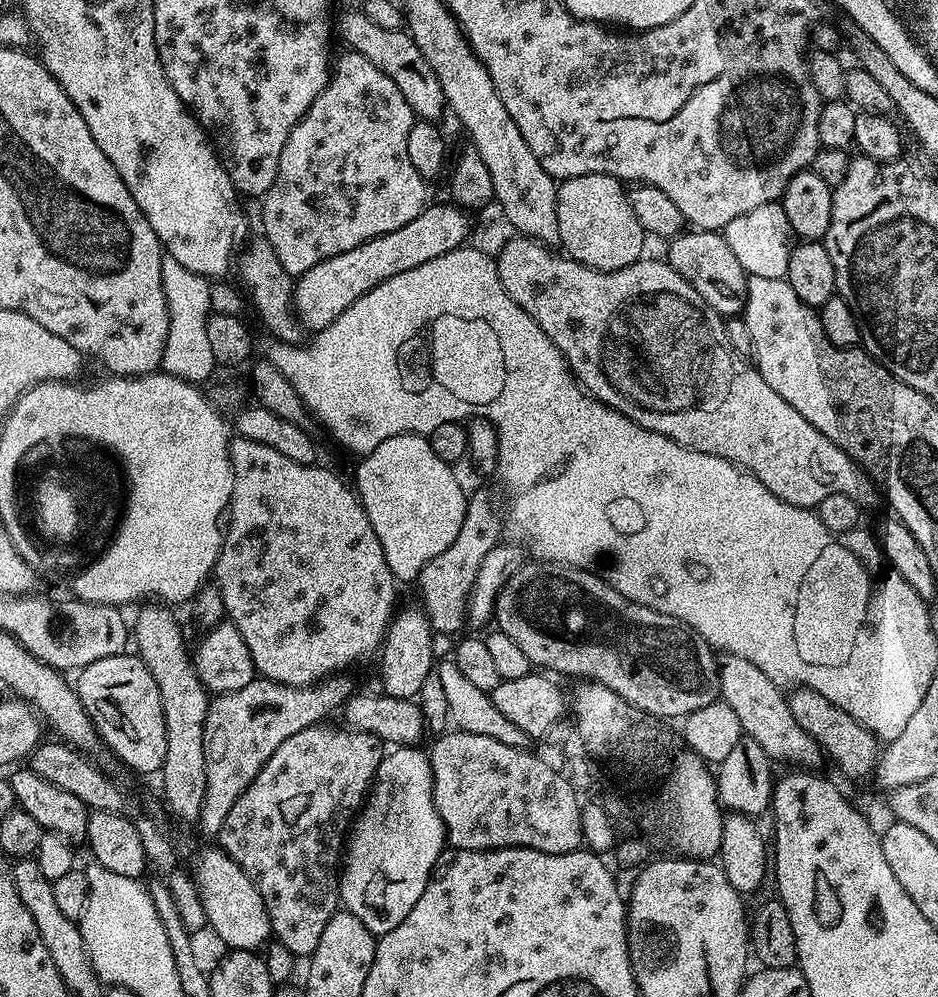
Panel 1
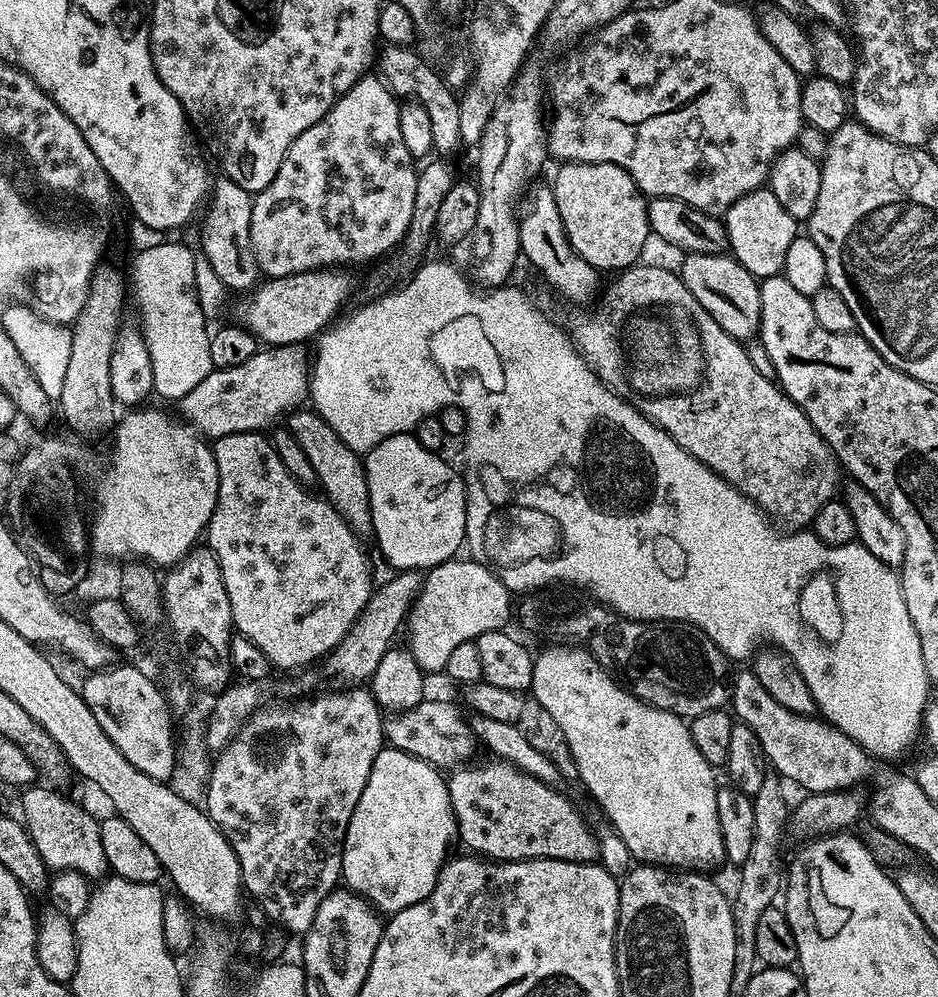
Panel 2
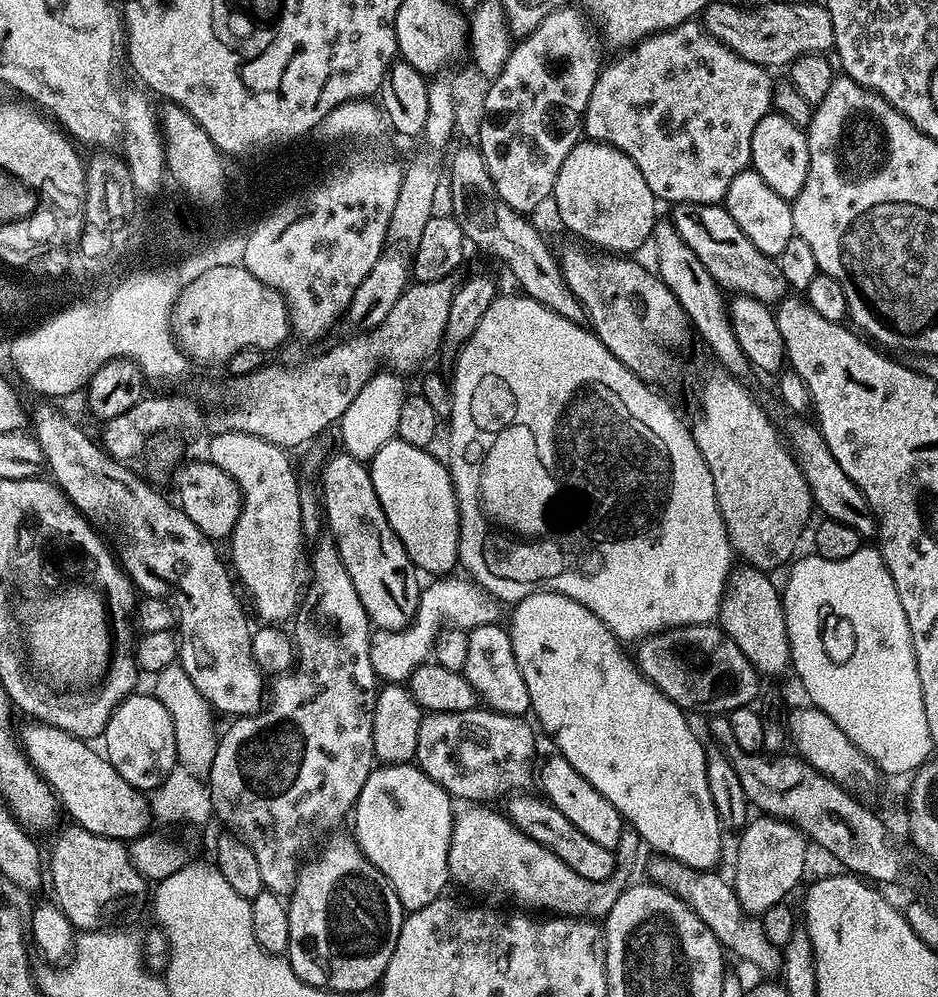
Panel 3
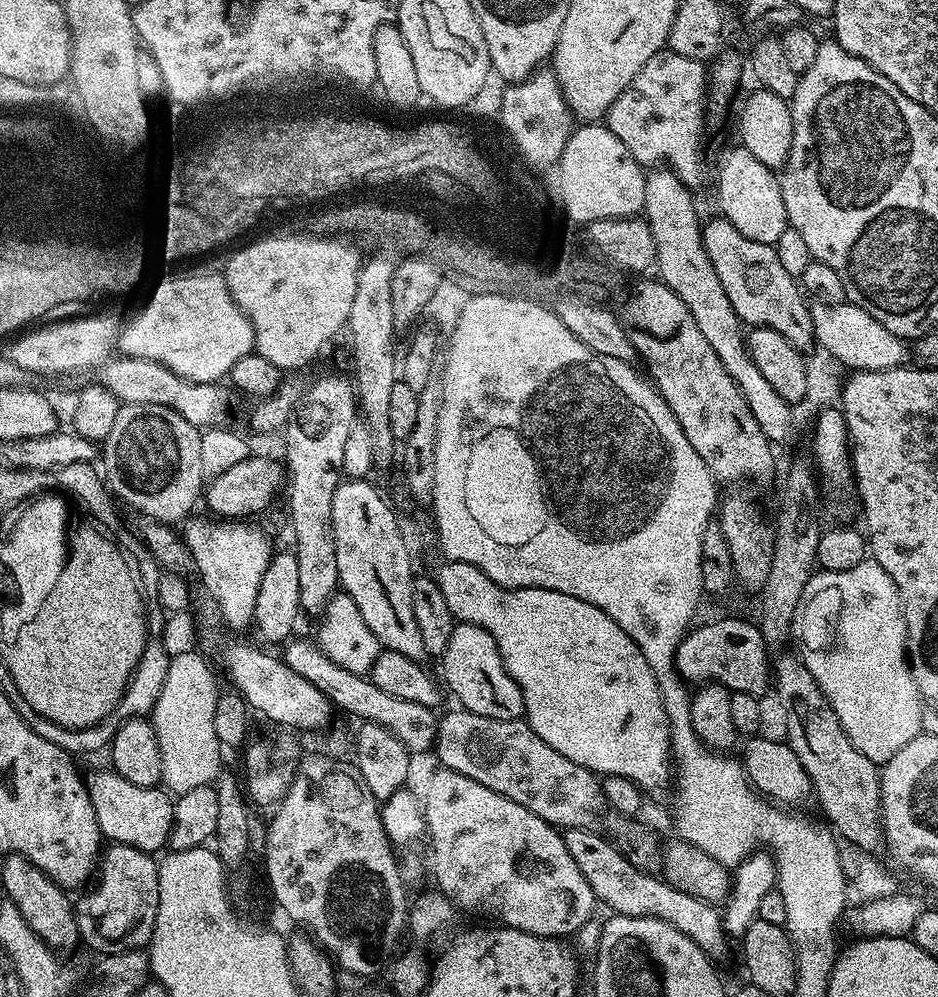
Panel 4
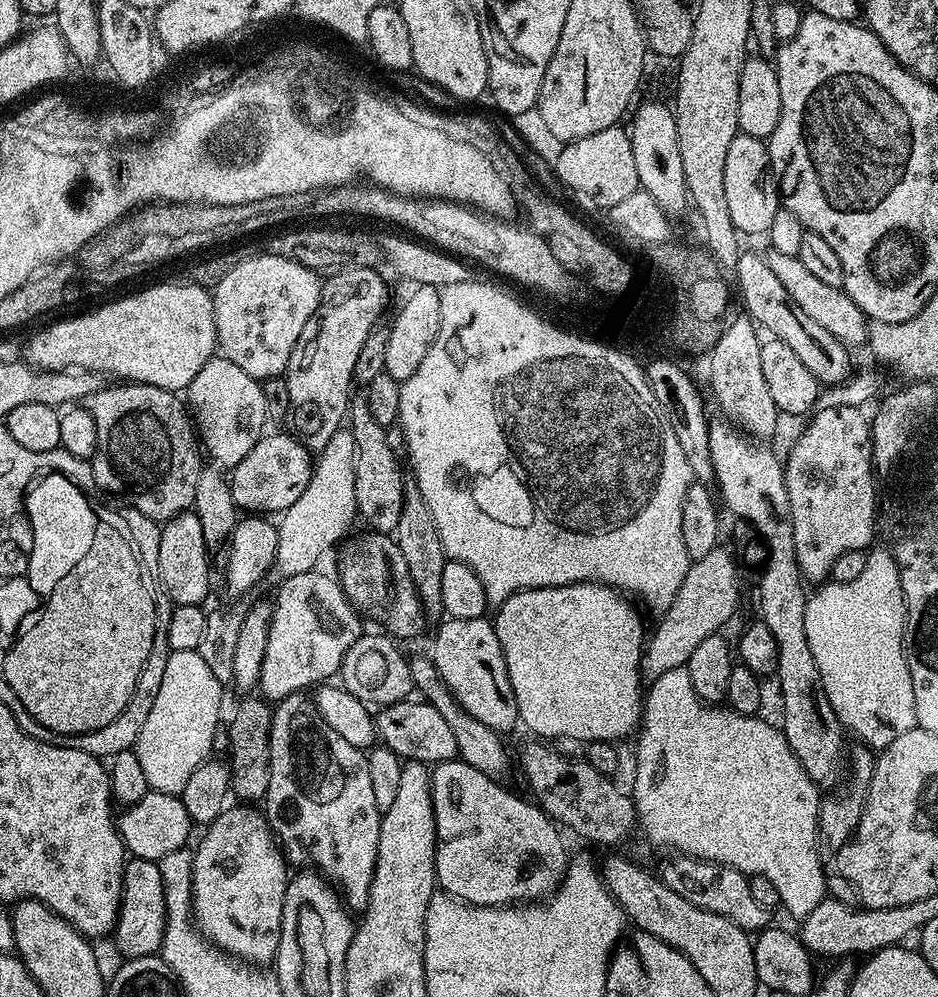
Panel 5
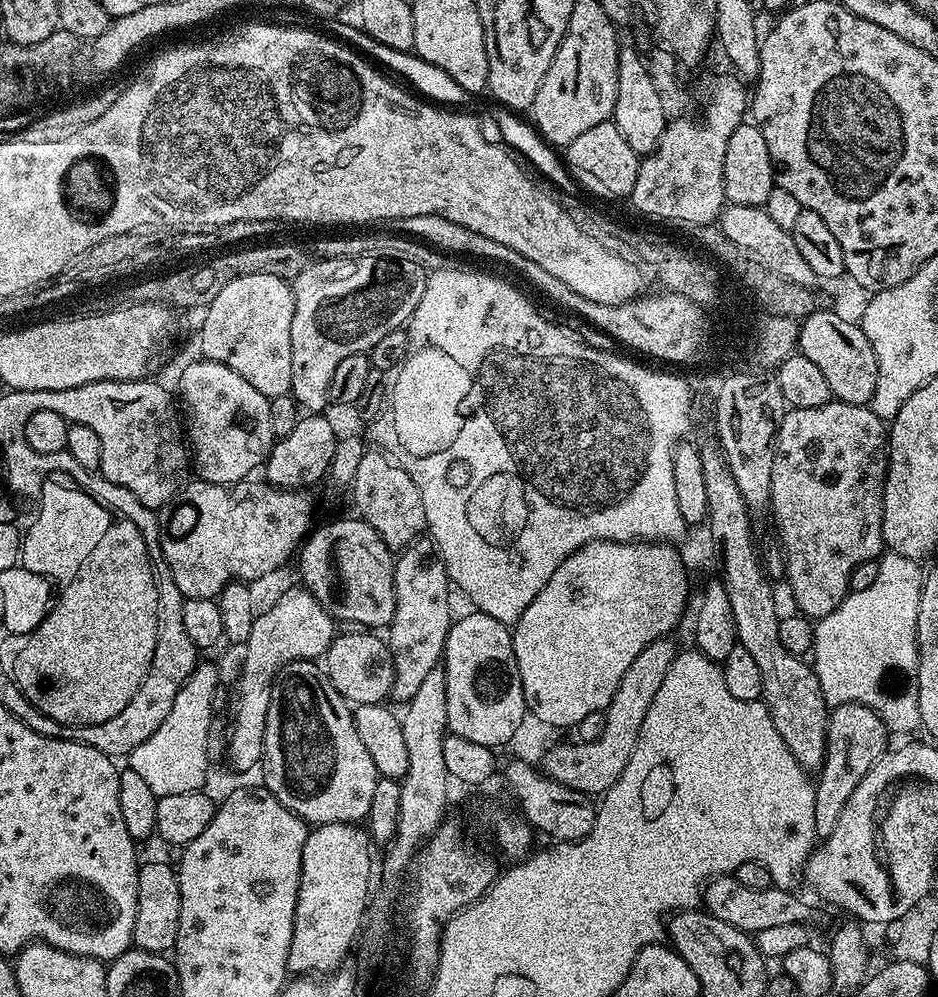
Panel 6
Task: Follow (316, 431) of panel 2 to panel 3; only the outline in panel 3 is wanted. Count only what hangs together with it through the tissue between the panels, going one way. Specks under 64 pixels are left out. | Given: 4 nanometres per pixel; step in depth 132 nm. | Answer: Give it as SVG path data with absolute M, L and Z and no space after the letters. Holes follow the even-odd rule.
M337 450L325 462L318 488L322 493L327 531L336 541L369 621L379 631L397 632L408 628L416 616L422 591L421 577L406 554L406 546L402 546L398 534L394 534L390 522L386 522L386 510L382 510L382 502L378 502L378 494L374 494L374 482L368 469L365 461Z

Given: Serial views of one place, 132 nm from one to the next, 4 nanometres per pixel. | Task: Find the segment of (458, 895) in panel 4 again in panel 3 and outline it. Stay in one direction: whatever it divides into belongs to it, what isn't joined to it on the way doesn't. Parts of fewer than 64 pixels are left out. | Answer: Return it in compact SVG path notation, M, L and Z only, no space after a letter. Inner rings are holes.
M478 804L465 808L468 809L461 813L459 811L453 819L448 872L449 877L455 883L457 881L460 885L478 894L510 898L522 904L521 907L530 907L527 908L530 910L536 910L532 908L542 908L569 918L587 916L591 919L602 920L605 916L608 916L611 907L614 906L635 877L633 874L640 858L642 841L638 832L628 825L620 829L619 846L614 850L617 864L610 878L608 880L590 880L582 878L581 875L571 870L570 866L566 866L550 849L534 842L528 835L522 834L517 827L513 826L507 815L504 815L501 811L500 813L494 812L488 809L491 807Z

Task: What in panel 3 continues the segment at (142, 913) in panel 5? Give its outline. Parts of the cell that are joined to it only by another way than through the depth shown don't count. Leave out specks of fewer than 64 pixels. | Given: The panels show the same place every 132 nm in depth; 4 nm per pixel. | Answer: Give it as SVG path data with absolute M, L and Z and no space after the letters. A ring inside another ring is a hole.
M72 822L69 823L69 828L61 827L59 831L55 833L56 841L52 844L52 853L47 853L46 856L46 872L50 877L50 884L52 880L52 892L54 897L54 903L68 916L70 923L76 930L104 930L112 924L124 911L127 910L131 904L136 904L144 896L144 887L146 887L146 881L142 874L138 874L138 870L134 866L134 862L130 862L130 854L128 853L128 844L123 840L115 840L114 838L106 838L102 834L90 834L90 830L80 827L79 824Z

